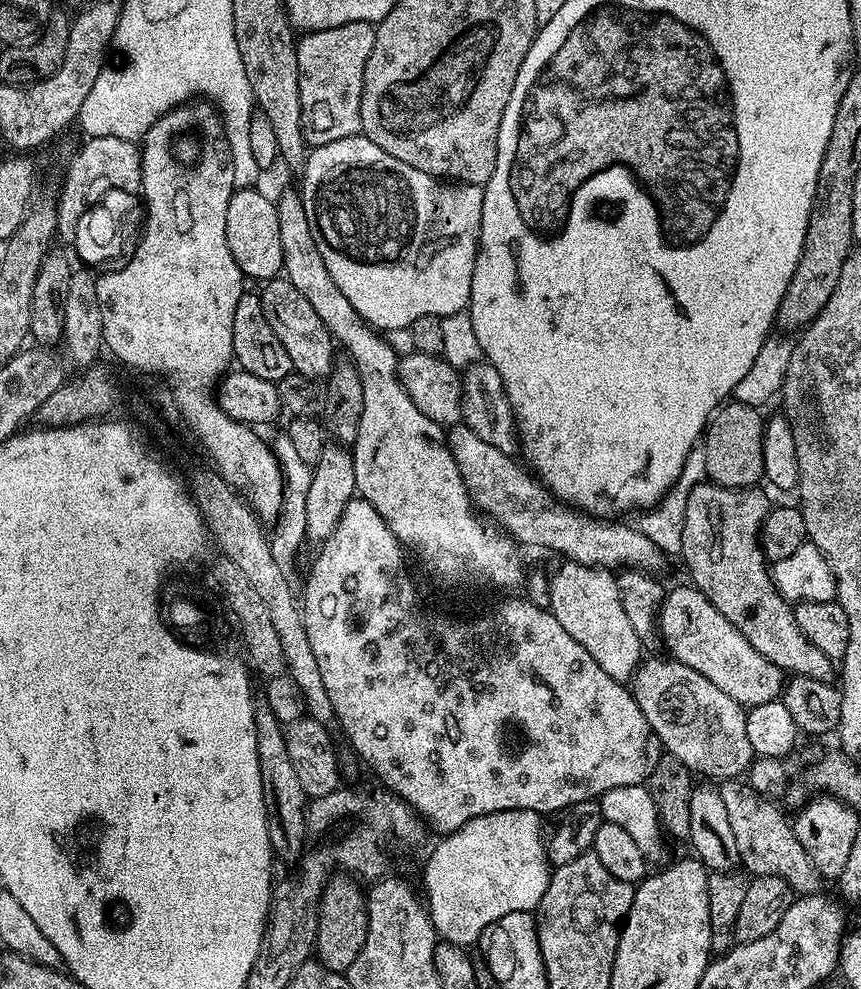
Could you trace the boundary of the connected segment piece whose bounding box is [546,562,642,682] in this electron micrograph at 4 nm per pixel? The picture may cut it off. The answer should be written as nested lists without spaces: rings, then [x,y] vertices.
[[[564,562],[564,565],[550,576],[546,593],[550,611],[558,622],[562,622],[562,630],[574,638],[588,651],[590,658],[610,674],[610,678],[621,682],[633,679],[634,673],[641,663],[640,644],[642,638],[630,626],[630,618],[626,618],[626,610],[622,610],[622,598],[611,571],[603,567],[588,568],[584,564]]]

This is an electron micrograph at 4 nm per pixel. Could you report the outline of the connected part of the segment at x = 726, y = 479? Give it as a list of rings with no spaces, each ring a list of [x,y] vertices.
[[[735,400],[713,413],[705,427],[702,445],[706,454],[706,478],[724,488],[753,487],[763,475],[763,425],[759,409]]]

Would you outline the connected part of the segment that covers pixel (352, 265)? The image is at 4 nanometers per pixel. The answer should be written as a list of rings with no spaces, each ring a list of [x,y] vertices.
[[[363,134],[315,145],[307,153],[302,176],[302,199],[310,213],[318,254],[334,278],[334,286],[346,294],[346,302],[358,310],[365,324],[377,330],[407,329],[423,316],[443,318],[467,309],[482,222],[481,185],[441,182],[398,162]]]

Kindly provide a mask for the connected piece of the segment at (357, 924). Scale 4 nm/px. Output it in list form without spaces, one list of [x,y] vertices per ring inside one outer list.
[[[336,874],[324,887],[316,913],[316,946],[314,956],[331,972],[347,973],[349,966],[358,958],[366,942],[368,929],[368,905],[366,892],[355,884],[348,874]]]

